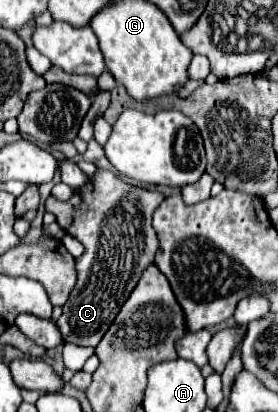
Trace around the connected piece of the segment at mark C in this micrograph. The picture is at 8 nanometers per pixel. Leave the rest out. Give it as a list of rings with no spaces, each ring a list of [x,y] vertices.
[[[96,168],[96,174],[88,176],[80,188],[74,188],[70,200],[62,202],[54,196],[46,200],[46,212],[54,214],[66,234],[80,240],[86,248],[76,260],[78,284],[64,304],[62,316],[56,320],[66,342],[78,346],[96,346],[102,340],[122,304],[128,300],[130,292],[140,280],[144,268],[154,262],[158,238],[152,228],[152,212],[162,200],[164,194],[130,186],[116,178],[110,170],[102,168]]]

